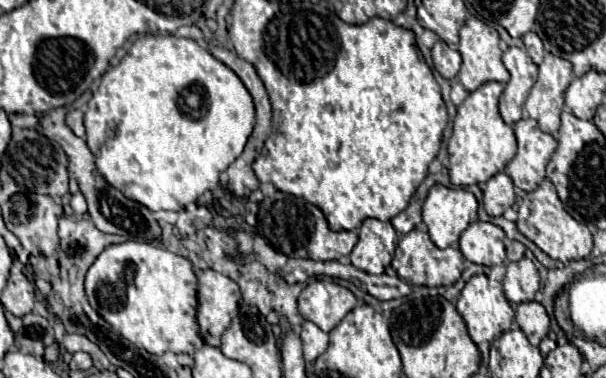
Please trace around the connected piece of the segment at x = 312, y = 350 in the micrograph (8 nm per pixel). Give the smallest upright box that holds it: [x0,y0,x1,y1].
[300,322,328,362]

